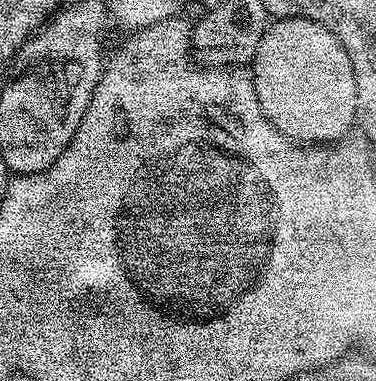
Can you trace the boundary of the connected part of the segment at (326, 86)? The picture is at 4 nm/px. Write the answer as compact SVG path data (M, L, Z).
M310 19L270 22L251 64L259 105L279 133L297 145L333 143L350 134L357 118L351 57L323 25Z

